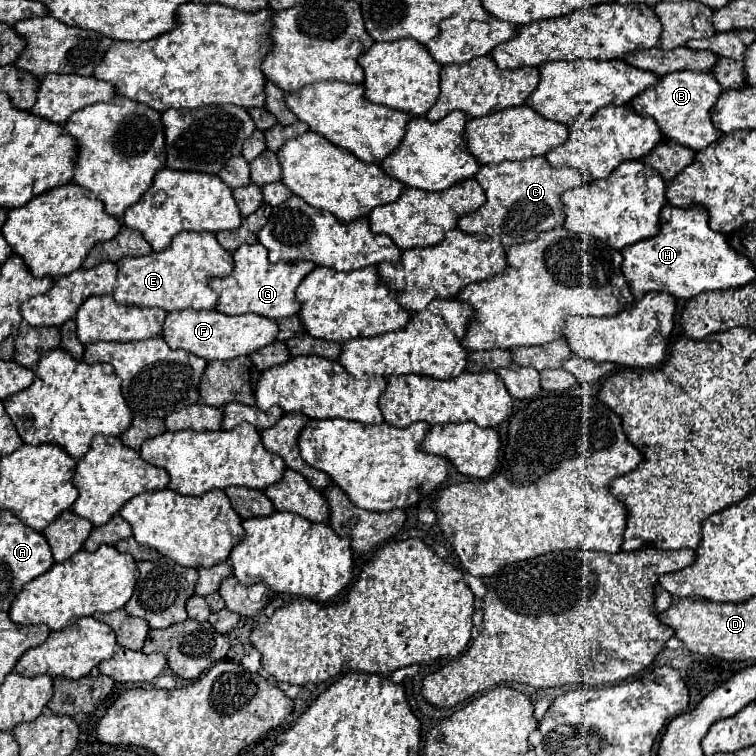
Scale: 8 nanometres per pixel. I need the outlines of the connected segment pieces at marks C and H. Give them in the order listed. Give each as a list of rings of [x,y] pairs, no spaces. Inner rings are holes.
[[[543,157],[481,165],[475,173],[475,179],[483,187],[487,201],[479,207],[479,211],[463,215],[457,221],[457,227],[465,233],[483,233],[489,237],[499,237],[503,247],[531,241],[539,233],[563,225],[565,215],[559,195],[587,181],[581,171],[575,171],[571,167],[551,169]]]
[[[665,205],[659,215],[661,229],[655,237],[637,241],[621,249],[621,271],[633,297],[639,301],[647,291],[667,291],[677,299],[691,299],[703,291],[735,289],[755,279],[751,261],[729,247],[727,235],[715,235],[707,227],[707,211],[699,205],[687,209]]]

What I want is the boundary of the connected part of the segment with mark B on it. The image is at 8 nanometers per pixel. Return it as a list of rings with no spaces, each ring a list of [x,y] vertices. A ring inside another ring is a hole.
[[[673,71],[663,77],[659,77],[659,83],[655,87],[647,87],[647,91],[639,93],[635,99],[631,99],[631,107],[645,117],[653,117],[663,133],[663,137],[673,139],[677,143],[683,143],[695,151],[709,147],[721,131],[717,131],[711,123],[709,111],[717,103],[717,97],[721,95],[723,87],[711,79],[711,73],[701,71]]]

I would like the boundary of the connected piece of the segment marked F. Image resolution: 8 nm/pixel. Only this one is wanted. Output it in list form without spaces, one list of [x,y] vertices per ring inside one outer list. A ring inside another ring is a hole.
[[[183,309],[167,313],[161,337],[171,349],[183,349],[197,357],[203,357],[205,361],[227,361],[235,359],[239,355],[249,355],[257,351],[259,347],[265,347],[275,341],[277,335],[277,323],[255,315],[255,313],[243,313],[243,315],[225,315],[219,311],[195,311],[195,309]]]

